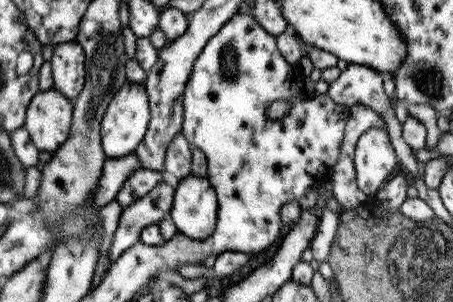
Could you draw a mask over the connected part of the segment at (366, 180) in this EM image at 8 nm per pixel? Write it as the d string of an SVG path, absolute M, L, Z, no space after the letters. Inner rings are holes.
M384 125L371 127L358 136L353 151L355 182L367 196L374 196L397 168L397 157Z

